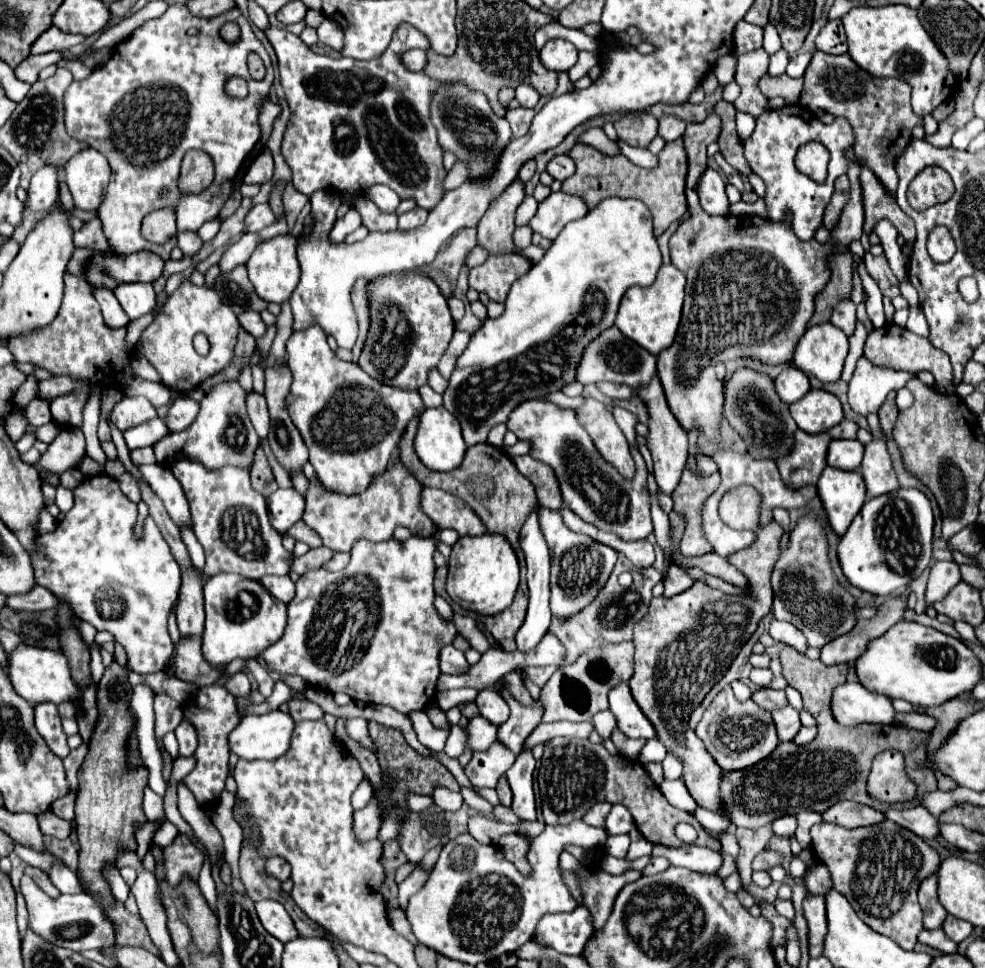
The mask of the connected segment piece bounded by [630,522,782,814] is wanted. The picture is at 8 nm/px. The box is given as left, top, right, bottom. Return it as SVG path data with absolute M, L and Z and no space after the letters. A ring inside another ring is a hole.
M772 522L756 532L758 540L750 548L728 558L730 564L748 576L750 596L728 596L706 586L704 582L694 582L694 586L682 594L672 598L654 598L648 614L634 626L636 668L630 678L632 696L644 716L652 722L656 738L666 746L666 752L682 760L682 780L690 796L698 806L716 814L724 814L724 808L720 806L720 778L724 776L720 766L716 766L704 744L688 726L688 718L710 688L726 674L744 642L754 634L758 622L772 608L774 592L770 576L780 554L778 544L782 528Z

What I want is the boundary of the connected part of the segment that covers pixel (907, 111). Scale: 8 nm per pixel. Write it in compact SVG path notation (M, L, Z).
M814 52L806 72L800 104L808 110L822 108L834 116L844 116L854 130L854 152L866 168L874 170L876 178L886 188L888 196L896 196L896 158L912 142L914 126L922 126L922 118L912 112L912 90L898 78L874 78L858 68L848 54L830 56Z

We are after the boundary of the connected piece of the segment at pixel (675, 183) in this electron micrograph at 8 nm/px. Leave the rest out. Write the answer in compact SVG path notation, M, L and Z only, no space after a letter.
M682 138L668 142L660 152L660 166L656 170L644 170L634 166L626 156L606 156L594 146L578 142L570 152L570 158L576 162L574 176L562 182L562 192L578 196L586 202L588 210L596 208L604 198L636 198L642 200L654 218L654 234L660 236L670 222L680 220L686 212L686 196L684 196L684 178L686 178L686 152L682 146Z

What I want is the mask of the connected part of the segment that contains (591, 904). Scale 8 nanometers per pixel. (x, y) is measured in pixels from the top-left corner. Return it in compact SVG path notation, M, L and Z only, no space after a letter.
M596 870L594 874L592 872L584 872L584 906L590 908L592 916L594 916L594 926L596 930L604 926L606 918L610 916L610 910L612 910L612 904L614 904L614 898L616 894L630 882L638 880L642 876L642 872L638 870L628 870L620 876L614 876L614 874L608 874L604 870Z

